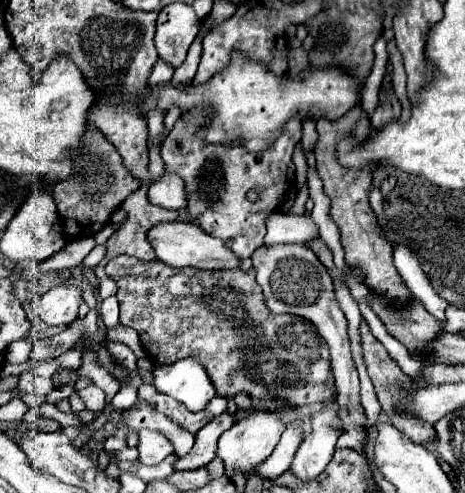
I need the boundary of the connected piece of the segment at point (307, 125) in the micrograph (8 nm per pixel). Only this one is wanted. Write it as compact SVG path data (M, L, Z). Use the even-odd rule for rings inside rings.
M303 121L303 149L309 151L315 147L317 143L317 131L315 131L315 121Z

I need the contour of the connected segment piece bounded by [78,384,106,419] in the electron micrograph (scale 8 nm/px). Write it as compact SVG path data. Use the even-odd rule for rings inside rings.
M90 385L78 392L80 398L84 401L86 408L96 413L95 419L101 415L106 401L105 393L95 385Z

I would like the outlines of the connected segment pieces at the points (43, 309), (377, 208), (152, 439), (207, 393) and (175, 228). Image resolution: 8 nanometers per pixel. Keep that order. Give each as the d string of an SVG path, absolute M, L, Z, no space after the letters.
M61 283L49 289L45 295L41 295L35 301L33 313L45 325L51 325L51 327L65 325L67 327L77 319L79 301L81 301L81 291L75 285Z
M371 185L369 202L371 208L379 219L381 218L381 215L383 215L383 201L384 199L380 190L375 188L375 185Z
M143 429L139 433L139 461L145 465L161 463L167 455L173 455L173 443L169 443L161 433Z
M181 359L173 365L155 365L153 385L183 403L189 411L201 411L217 395L197 359Z
M161 223L155 225L149 231L149 243L153 245L159 261L171 267L197 267L197 269L211 269L211 271L221 271L221 269L237 269L241 265L241 259L223 245L221 239L203 233L201 227L193 223Z

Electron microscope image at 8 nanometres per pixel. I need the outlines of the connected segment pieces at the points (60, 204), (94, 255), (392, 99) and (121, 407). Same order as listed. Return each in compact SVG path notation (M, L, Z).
M87 125L85 137L77 149L69 153L73 161L73 173L69 179L53 185L53 199L57 203L57 213L63 223L63 233L67 239L81 239L95 235L105 225L109 225L111 215L121 207L121 203L139 189L137 177L129 173L123 165L117 149L107 141L107 137L93 125Z
M97 245L97 247L83 259L83 265L85 265L87 269L93 269L103 257L105 257L105 245Z
M391 87L391 91L379 99L379 105L377 105L377 109L375 109L373 117L371 117L371 127L381 129L381 125L385 125L385 123L389 123L389 121L393 121L397 117L397 111L399 111L399 105L397 105L395 91Z
M123 386L112 399L112 405L118 412L122 412L134 405L138 395L138 389L135 387Z

